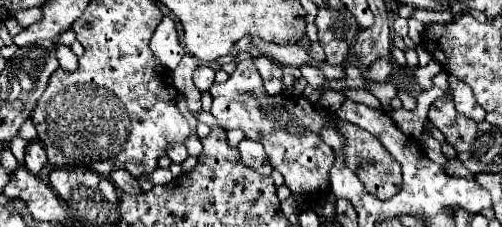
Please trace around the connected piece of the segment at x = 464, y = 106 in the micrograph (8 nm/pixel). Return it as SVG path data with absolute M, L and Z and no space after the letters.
M449 75L449 93L453 95L455 107L461 115L465 115L473 121L483 121L485 119L485 109L475 101L475 95L465 81L461 81L455 75Z

